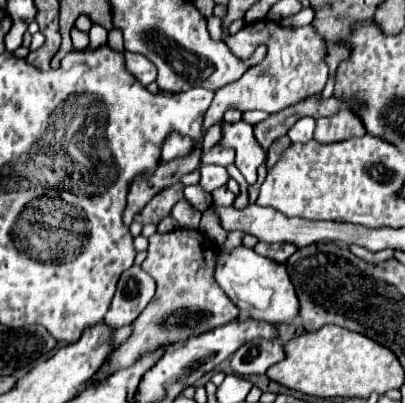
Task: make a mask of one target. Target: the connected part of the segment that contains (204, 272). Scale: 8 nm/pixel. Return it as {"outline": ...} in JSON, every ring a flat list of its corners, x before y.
{"outline":[[176,228,166,234,156,232,150,236,148,258,142,262,142,268,156,280,154,300,132,322,132,336,126,344,118,346,112,352,108,364,104,366,104,372,100,372,98,378,132,366,144,352,156,350,164,344,184,344,190,336,198,336,202,332,228,324,238,316,236,304,228,300,224,290,214,280,214,260,216,244,198,230]]}

